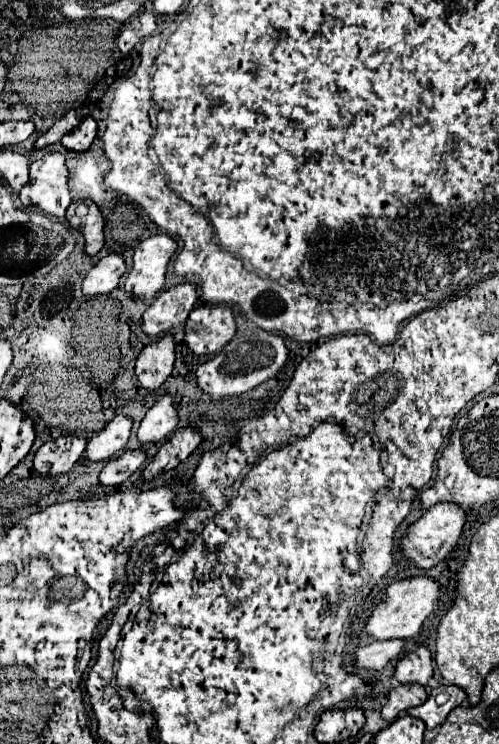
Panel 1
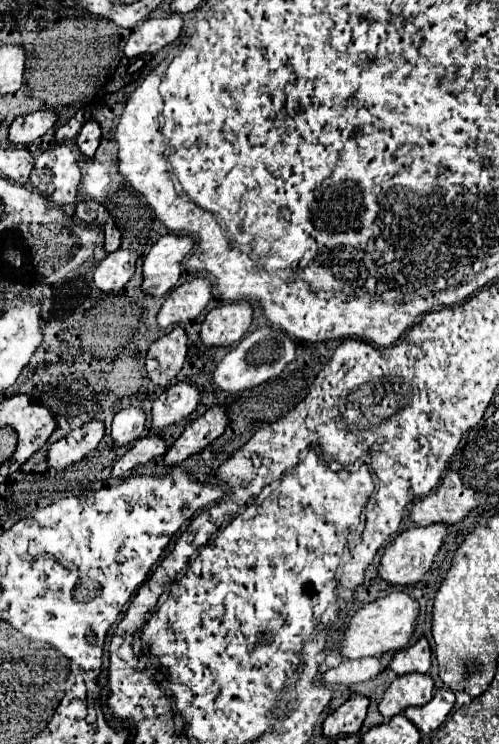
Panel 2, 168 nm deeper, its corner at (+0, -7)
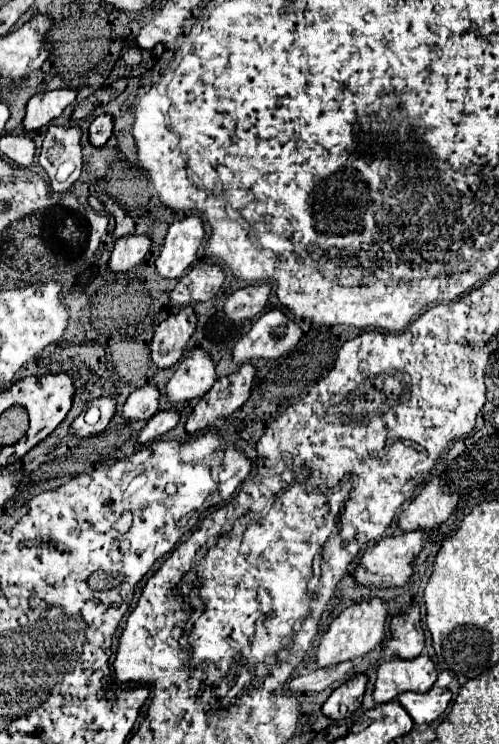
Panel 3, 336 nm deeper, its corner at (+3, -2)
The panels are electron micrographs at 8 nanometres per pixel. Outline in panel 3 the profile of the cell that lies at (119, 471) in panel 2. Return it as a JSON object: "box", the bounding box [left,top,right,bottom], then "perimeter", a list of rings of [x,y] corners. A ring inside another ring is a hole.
{"box":[138,407,180,445],"perimeter":[[[174,407],[172,409],[162,409],[146,423],[146,427],[138,435],[138,441],[142,445],[148,443],[148,441],[154,441],[160,435],[168,433],[170,429],[174,429],[178,425],[178,421],[180,421],[180,411],[178,409],[174,409]]]}

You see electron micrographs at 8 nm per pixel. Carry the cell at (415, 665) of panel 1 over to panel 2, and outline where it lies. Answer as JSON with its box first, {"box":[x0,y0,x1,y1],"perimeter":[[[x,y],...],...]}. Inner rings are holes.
{"box":[391,638,431,676],"perimeter":[[[425,638],[415,642],[413,646],[397,652],[391,660],[391,670],[395,676],[405,676],[405,674],[427,674],[431,668],[431,648]]]}

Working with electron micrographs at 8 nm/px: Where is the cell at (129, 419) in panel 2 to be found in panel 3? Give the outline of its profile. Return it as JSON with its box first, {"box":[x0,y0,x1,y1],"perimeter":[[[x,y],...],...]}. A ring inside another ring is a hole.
{"box":[124,383,160,421],"perimeter":[[[146,383],[130,393],[124,403],[124,419],[126,421],[148,421],[158,411],[160,391],[158,385]]]}

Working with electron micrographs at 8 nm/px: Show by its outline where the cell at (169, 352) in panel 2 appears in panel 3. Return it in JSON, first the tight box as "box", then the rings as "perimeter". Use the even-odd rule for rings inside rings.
{"box":[152,305,196,369],"perimeter":[[[192,305],[182,307],[180,311],[166,317],[154,333],[152,339],[152,361],[160,369],[168,369],[182,357],[186,343],[190,341],[196,329],[196,313]]]}

